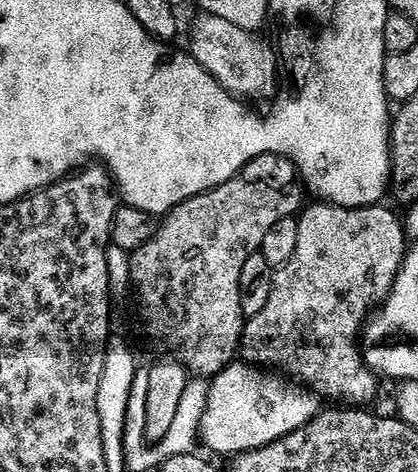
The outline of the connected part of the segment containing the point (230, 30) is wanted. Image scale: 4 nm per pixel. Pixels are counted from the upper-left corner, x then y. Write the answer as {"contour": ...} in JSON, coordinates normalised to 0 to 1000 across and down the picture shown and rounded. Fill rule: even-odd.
{"contour":[[[481,34],[452,68],[450,117],[560,208],[651,214],[667,184],[667,121],[656,95],[646,87],[641,93],[622,66],[593,68],[522,34]]]}

